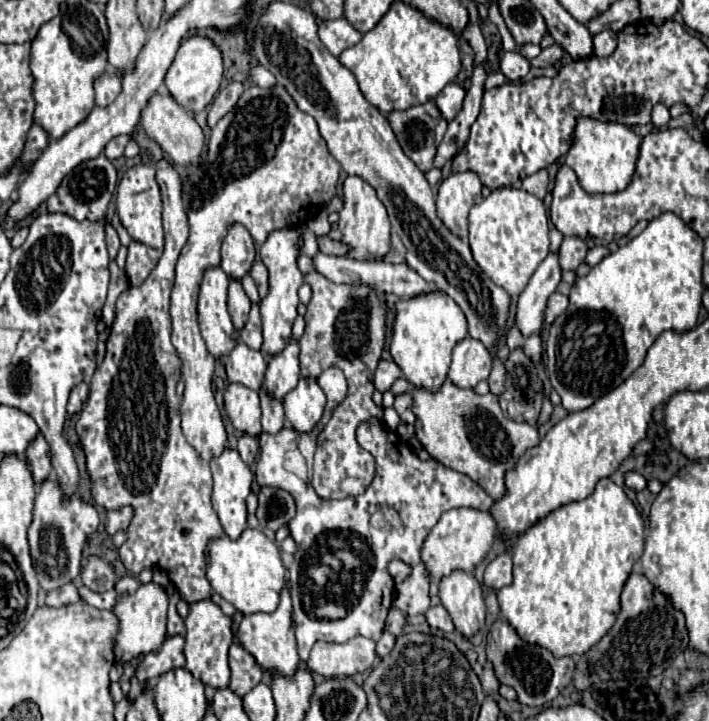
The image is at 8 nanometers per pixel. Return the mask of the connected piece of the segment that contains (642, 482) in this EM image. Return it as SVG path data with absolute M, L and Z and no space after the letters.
M626 472L624 474L624 482L626 482L626 486L630 486L632 490L636 490L636 492L640 492L640 490L644 490L646 488L646 478L642 476L642 474L638 474L638 472Z

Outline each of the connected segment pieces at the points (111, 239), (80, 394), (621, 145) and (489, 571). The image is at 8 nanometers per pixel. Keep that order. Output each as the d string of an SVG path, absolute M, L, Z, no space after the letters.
M112 224L106 226L106 242L108 242L108 254L110 254L110 260L114 260L116 254L118 254L118 248L120 248L120 238L118 238L116 230L112 228Z
M76 384L70 392L70 400L68 400L68 408L66 408L68 416L78 414L86 400L88 400L88 384Z
M580 120L574 130L574 144L566 154L566 164L578 176L580 186L588 194L622 192L634 176L640 154L640 138L624 124L606 124L598 120Z
M502 552L498 554L488 566L486 566L486 572L484 572L484 584L494 588L494 590L500 590L502 586L510 584L512 582L512 556L510 552Z

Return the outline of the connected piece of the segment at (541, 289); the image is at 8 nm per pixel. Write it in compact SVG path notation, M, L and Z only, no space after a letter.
M550 252L538 264L534 276L530 278L528 286L524 288L516 304L516 322L524 336L538 334L546 300L550 294L554 294L556 286L560 284L560 278L562 278L562 270L558 264L558 252Z

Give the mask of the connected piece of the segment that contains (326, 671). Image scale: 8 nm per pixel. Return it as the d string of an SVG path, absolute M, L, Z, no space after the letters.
M354 636L342 644L316 642L306 666L324 678L354 676L372 666L376 658L374 642L364 636Z

